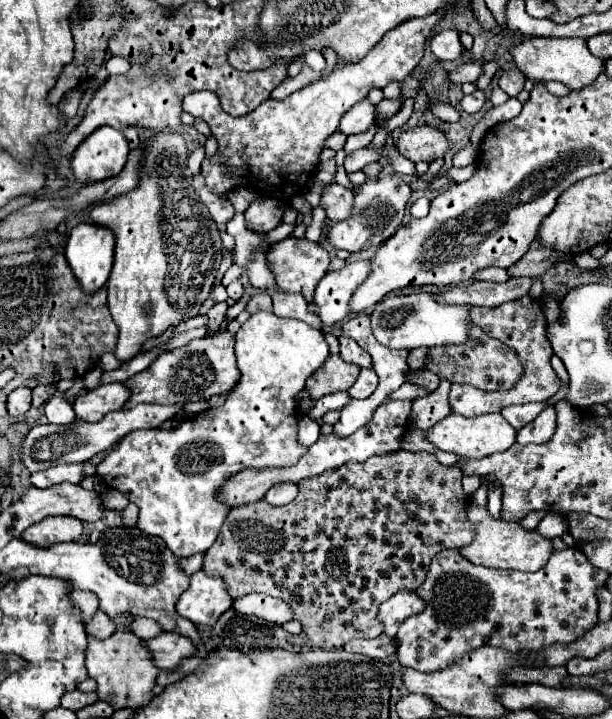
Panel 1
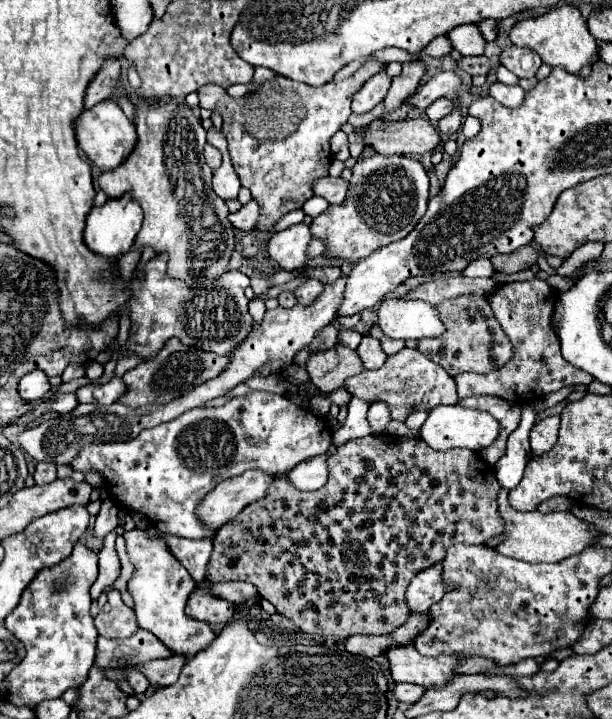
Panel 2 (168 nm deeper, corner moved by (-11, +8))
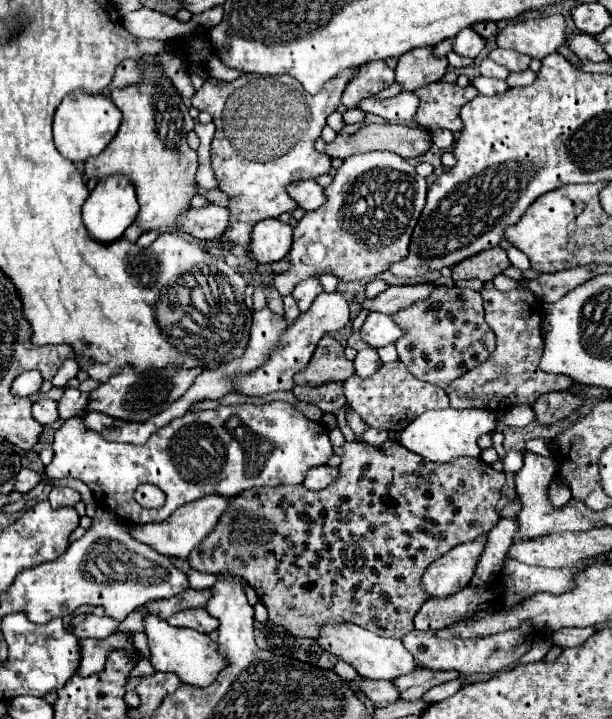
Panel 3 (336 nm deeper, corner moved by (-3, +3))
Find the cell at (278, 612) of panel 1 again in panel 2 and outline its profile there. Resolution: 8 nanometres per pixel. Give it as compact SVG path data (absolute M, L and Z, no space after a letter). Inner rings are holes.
M220 582L210 584L210 594L222 600L228 600L232 604L242 604L248 598L258 598L258 592L248 582Z

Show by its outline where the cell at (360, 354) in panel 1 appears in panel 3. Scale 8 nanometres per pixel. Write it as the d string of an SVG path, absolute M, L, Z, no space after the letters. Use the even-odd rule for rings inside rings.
M372 347L360 349L358 355L356 355L356 359L354 359L356 375L360 375L360 377L368 377L368 375L376 373L380 369L380 365L382 365L382 361L380 361L376 349L372 349Z

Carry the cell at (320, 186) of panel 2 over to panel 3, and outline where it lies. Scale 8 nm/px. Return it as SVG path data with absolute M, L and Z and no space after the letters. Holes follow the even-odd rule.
M296 181L288 185L290 197L306 211L314 211L320 205L324 205L324 187L318 185L316 181Z

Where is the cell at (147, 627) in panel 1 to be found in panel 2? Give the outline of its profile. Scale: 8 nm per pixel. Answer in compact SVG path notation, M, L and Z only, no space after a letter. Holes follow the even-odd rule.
M118 590L108 592L108 606L94 618L94 624L104 638L126 638L138 630L134 610L122 602Z

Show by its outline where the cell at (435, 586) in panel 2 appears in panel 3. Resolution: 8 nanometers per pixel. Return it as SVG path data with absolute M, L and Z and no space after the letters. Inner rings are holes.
M478 537L472 543L464 543L450 549L446 555L428 565L420 583L428 597L448 597L468 587L484 543L486 537Z

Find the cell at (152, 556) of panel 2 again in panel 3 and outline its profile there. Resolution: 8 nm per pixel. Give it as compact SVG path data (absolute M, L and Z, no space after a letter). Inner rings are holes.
M154 613L144 615L144 629L146 629L148 647L150 647L150 663L154 665L156 671L172 671L184 683L190 683L196 687L206 687L216 679L216 675L226 665L226 661L216 651L216 643L200 631L172 627L172 625L168 625L166 619L160 619Z

